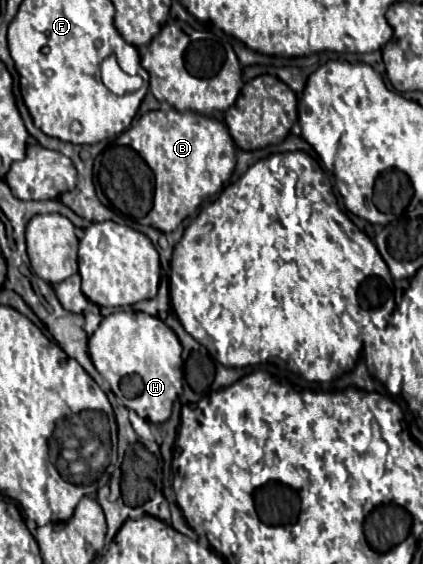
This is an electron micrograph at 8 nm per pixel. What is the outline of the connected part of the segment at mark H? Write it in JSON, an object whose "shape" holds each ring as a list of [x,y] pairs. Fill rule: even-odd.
{"shape":[[[139,311],[105,317],[89,337],[89,357],[117,393],[117,401],[153,423],[167,421],[174,401],[183,393],[182,351],[177,335],[161,319]]]}

